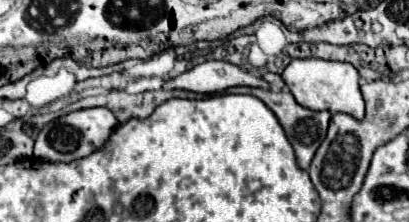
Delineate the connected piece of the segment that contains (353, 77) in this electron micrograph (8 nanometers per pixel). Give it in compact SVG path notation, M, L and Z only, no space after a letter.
M293 59L283 75L297 103L311 111L329 111L329 113L347 113L355 119L365 117L365 103L359 89L359 71L351 63L341 61L323 61L323 59Z

